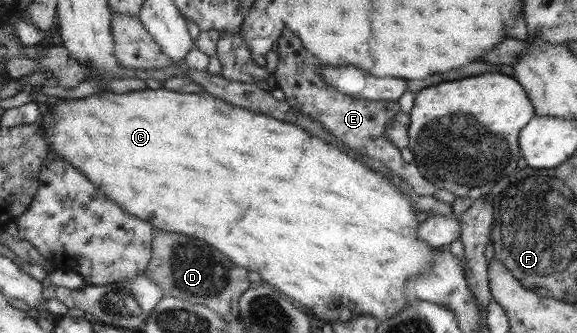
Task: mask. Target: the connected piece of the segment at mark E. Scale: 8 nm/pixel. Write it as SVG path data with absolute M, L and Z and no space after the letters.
M283 30L277 40L278 63L271 74L275 87L284 94L286 103L301 114L318 122L329 135L339 139L351 154L365 155L380 160L392 173L400 176L419 196L432 196L436 186L427 182L415 166L401 159L399 150L383 136L388 120L401 110L397 101L372 101L361 97L350 97L327 85L318 75L321 63L317 62L307 50L303 50L299 38L293 32Z

